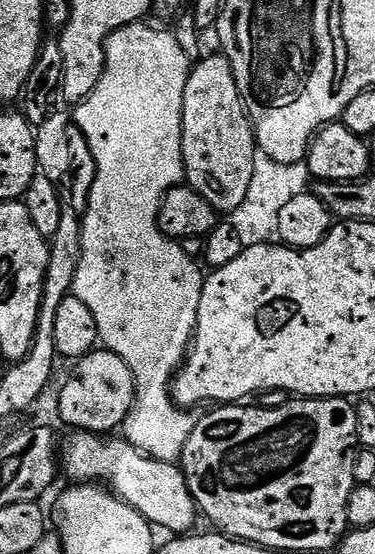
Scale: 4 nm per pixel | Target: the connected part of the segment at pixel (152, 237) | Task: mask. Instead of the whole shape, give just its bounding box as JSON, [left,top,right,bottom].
[72,21,204,464]

